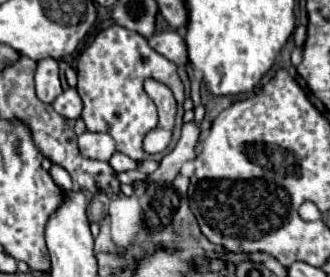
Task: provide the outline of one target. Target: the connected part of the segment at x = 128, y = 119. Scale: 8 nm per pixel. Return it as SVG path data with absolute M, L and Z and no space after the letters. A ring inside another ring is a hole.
M121 25L107 27L81 53L81 57L77 61L77 77L79 77L77 91L85 105L81 119L85 121L89 131L111 135L113 141L117 143L117 151L125 153L133 161L143 161L143 159L161 161L177 145L179 135L181 135L181 125L183 125L185 89L177 75L177 65L173 61L165 59L155 49L151 49L145 37L141 37L139 33L135 33L131 29L125 29ZM145 79L155 79L155 81L167 85L173 91L177 105L179 105L173 139L171 139L169 147L157 155L147 155L141 147L145 133L157 127L157 107L153 105L151 97L143 89Z

